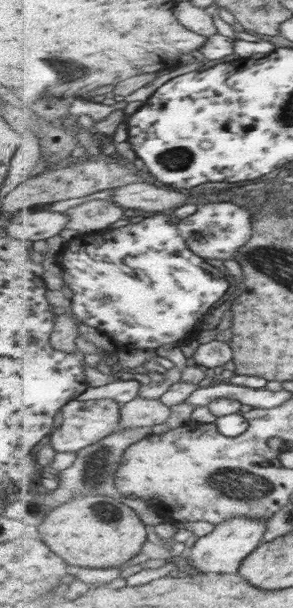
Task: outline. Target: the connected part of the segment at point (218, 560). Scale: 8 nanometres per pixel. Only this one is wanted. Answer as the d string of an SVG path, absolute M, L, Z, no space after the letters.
M232 517L215 526L208 536L200 537L194 546L186 551L190 565L203 573L235 573L251 553L254 553L263 541L270 519L253 519L250 517Z

